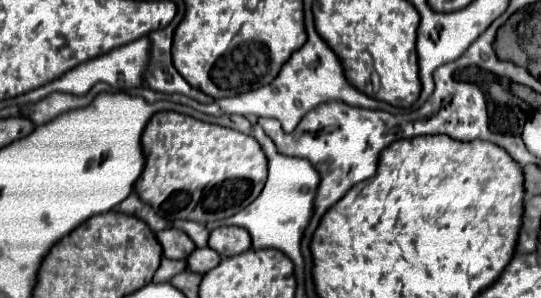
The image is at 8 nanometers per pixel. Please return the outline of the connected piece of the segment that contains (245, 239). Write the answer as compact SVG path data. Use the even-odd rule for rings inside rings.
M221 226L211 232L209 248L221 252L221 256L235 256L251 248L251 236L239 226Z

